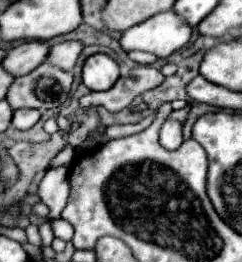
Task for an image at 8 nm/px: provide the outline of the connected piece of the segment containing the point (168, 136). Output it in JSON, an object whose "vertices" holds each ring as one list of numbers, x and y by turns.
{"vertices":[[168,118,160,128,160,144,166,150,176,150,182,144,182,122]]}

